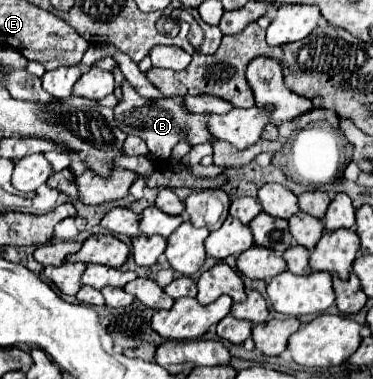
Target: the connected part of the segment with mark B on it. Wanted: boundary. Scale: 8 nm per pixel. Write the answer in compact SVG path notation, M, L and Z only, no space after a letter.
M129 82L121 84L121 92L123 98L119 100L119 104L115 106L115 124L133 136L139 136L147 142L149 152L155 158L167 160L171 154L171 148L185 138L189 144L203 144L209 142L211 134L207 130L207 114L189 114L183 108L183 100L181 98L161 98L161 100L145 100L141 98L133 86L129 86Z

